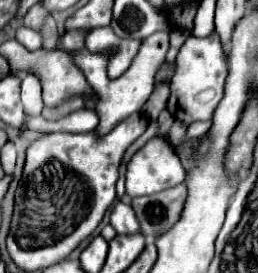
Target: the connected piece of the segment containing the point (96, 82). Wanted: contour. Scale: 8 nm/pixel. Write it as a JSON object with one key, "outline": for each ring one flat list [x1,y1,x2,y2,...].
{"outline":[[154,33,150,37,146,37,140,43,138,55,134,57,130,69,120,77,120,79,108,79,106,71,104,71,104,63,100,61,100,55,92,55,88,49,86,51,78,51,74,53,74,61,76,65,84,71,86,81,90,83,92,91,98,95,100,103,96,103,96,113,100,117,94,133,98,137,104,137,112,131,112,127,116,127,118,123,122,123,124,119,128,119,130,115,138,113,144,103,148,101,148,97,154,91,154,81,156,81,156,73,160,69,160,65,164,63,164,55,168,51,168,33]]}

